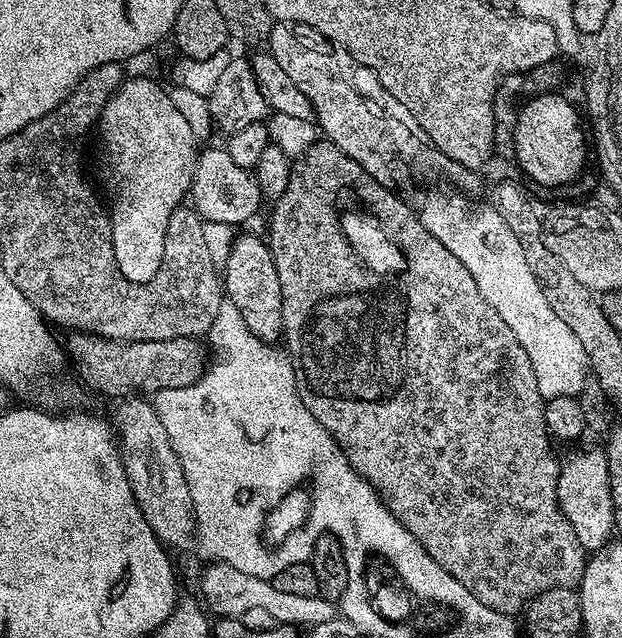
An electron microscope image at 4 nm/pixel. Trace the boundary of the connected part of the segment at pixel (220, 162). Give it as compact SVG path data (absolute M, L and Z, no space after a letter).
M202 148L197 155L197 170L193 176L191 205L206 222L217 225L241 225L261 209L261 185L250 170L233 162L228 148Z

